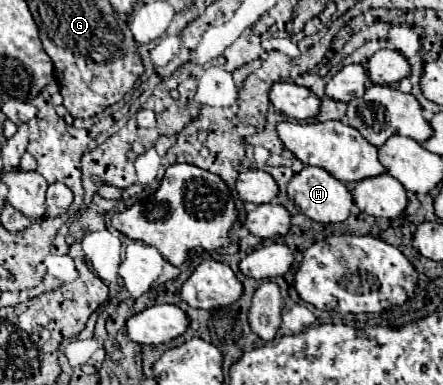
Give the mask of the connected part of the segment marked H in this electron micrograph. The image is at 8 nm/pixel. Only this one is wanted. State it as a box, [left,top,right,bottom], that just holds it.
[289,166,353,224]

